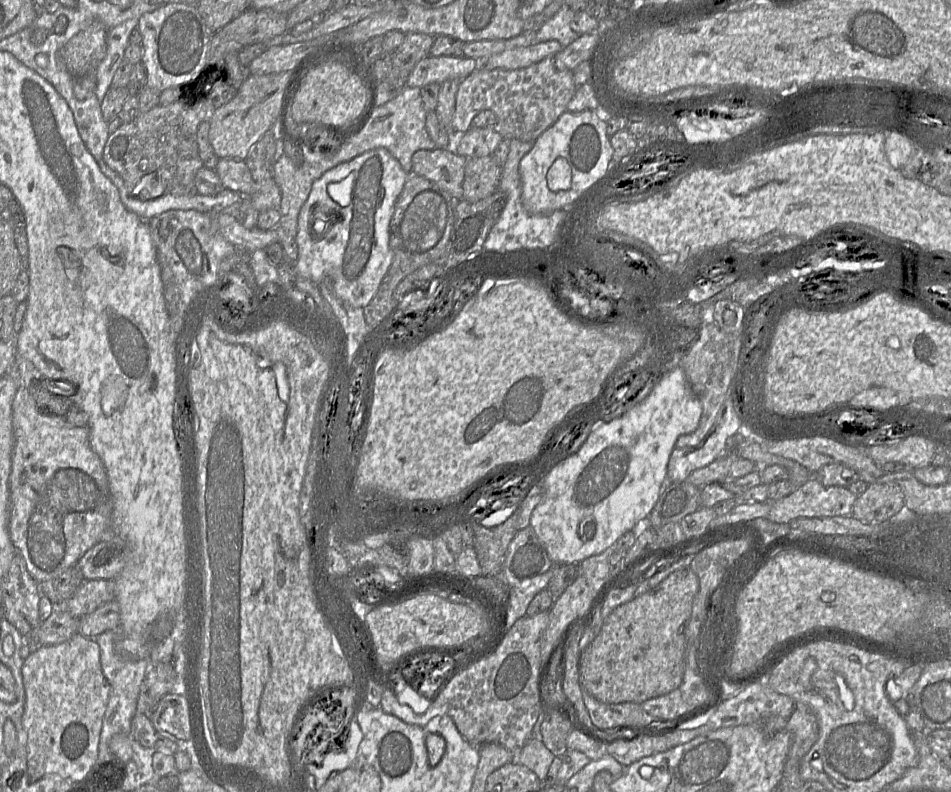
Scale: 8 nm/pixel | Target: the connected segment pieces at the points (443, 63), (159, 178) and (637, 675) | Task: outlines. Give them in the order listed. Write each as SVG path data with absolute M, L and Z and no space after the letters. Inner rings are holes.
M428 56L416 64L406 86L421 88L448 79L464 79L478 67L478 60L465 56Z
M183 97L169 105L157 105L148 112L140 113L133 121L122 124L106 141L103 160L122 178L128 193L135 199L148 201L165 195L198 194L195 190L194 178L197 171L203 167L203 163L199 157L196 135L199 125L204 120L209 120L215 109L207 98L198 98L190 102Z
M692 569L673 572L650 591L616 607L599 634L582 651L580 682L604 703L641 704L677 689L683 680L686 626L699 579Z

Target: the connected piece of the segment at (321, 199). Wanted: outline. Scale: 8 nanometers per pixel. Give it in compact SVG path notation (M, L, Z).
M377 148L335 166L314 181L298 214L296 273L315 284L330 278L342 301L367 306L393 261L389 224L406 177L398 160L387 149Z

